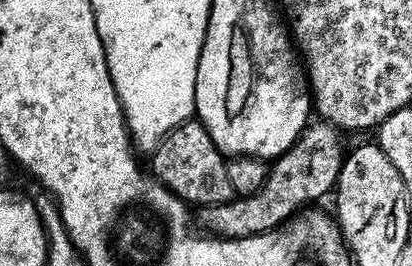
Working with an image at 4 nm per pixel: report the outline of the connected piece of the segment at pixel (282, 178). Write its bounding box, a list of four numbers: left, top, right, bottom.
[197,121,343,238]

